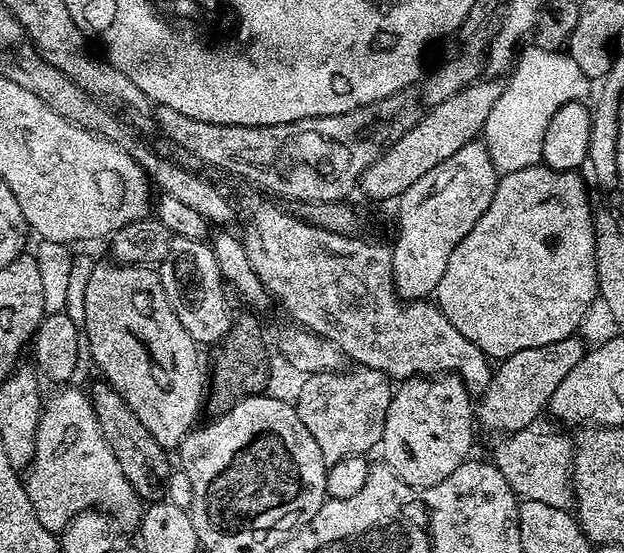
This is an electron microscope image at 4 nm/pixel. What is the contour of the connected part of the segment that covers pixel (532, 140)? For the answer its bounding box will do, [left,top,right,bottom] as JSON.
[481,43,592,175]

